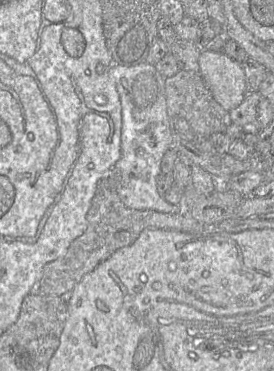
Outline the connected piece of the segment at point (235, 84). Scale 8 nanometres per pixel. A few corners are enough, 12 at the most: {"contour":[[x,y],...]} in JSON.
{"contour":[[201,51],[199,74],[226,110],[246,96],[242,64]]}

